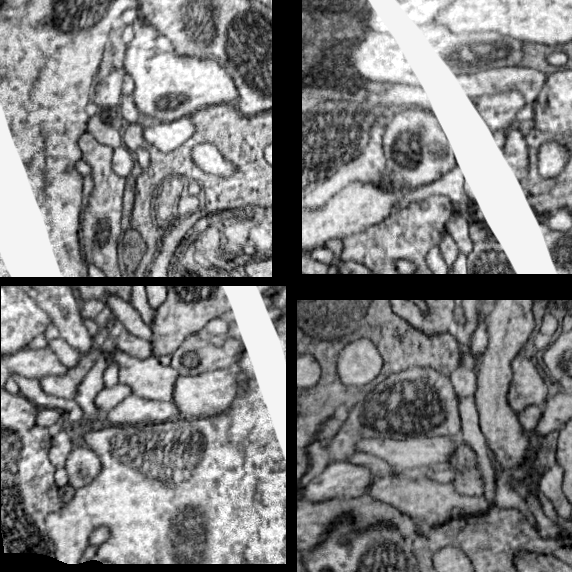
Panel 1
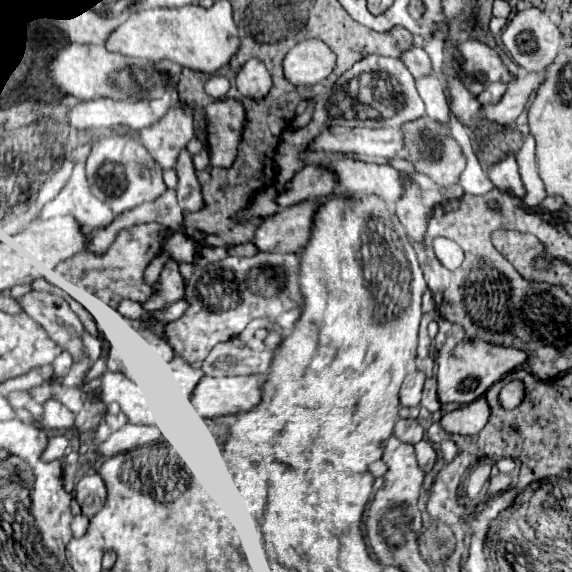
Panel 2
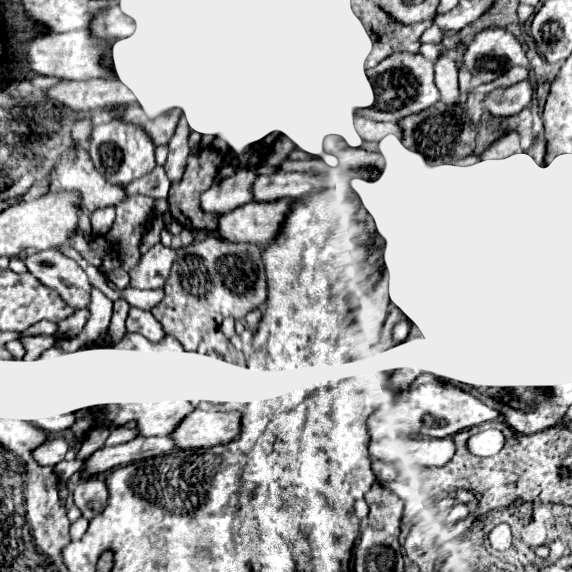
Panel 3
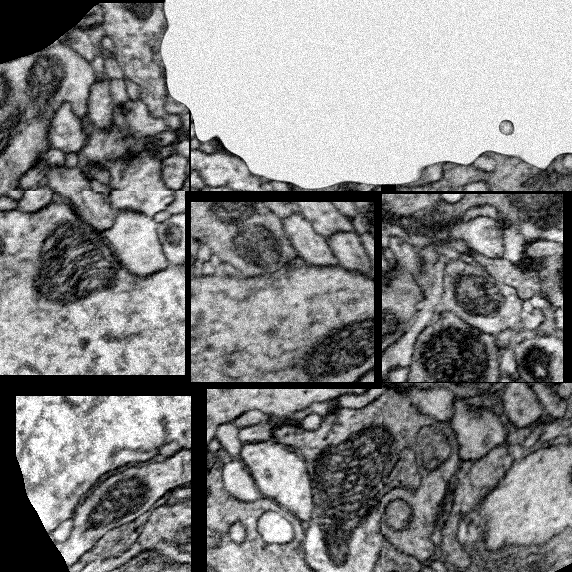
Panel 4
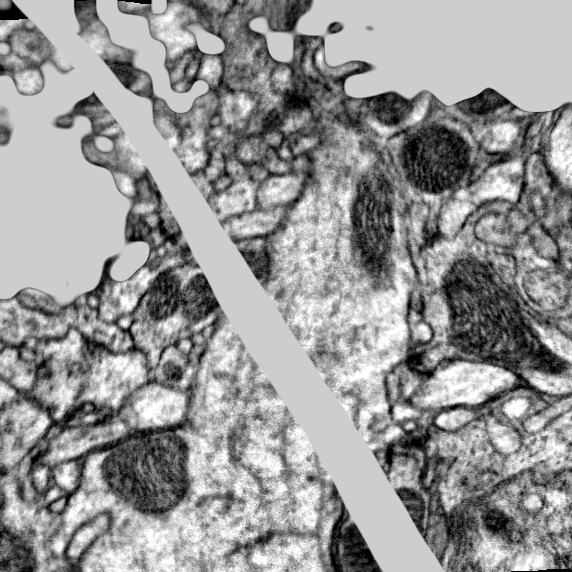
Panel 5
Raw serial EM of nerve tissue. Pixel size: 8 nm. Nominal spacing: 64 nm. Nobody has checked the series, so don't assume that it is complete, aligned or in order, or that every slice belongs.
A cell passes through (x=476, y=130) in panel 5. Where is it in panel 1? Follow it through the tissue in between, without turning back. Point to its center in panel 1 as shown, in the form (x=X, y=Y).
(x=560, y=409)

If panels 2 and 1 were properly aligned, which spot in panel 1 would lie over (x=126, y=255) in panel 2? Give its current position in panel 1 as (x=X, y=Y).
(x=412, y=231)

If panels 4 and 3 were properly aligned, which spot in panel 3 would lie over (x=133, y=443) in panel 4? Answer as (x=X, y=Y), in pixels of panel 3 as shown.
(x=336, y=531)

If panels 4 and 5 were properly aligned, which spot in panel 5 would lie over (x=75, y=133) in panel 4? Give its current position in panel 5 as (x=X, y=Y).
(x=39, y=418)

